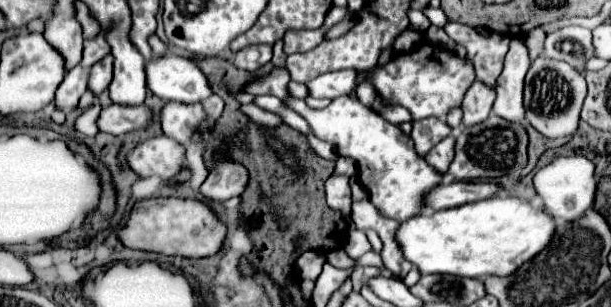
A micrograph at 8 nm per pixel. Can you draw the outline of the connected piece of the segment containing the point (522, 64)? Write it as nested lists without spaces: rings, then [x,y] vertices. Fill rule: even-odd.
[[[513,38],[509,52],[505,56],[505,68],[497,80],[497,98],[493,112],[503,120],[521,120],[525,116],[523,108],[523,80],[529,70],[527,48],[519,38]]]

